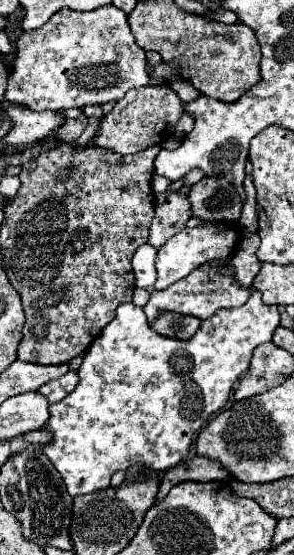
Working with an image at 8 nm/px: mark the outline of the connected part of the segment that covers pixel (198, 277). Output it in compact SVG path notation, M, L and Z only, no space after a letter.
M223 259L210 261L210 263L202 265L202 267L198 267L188 277L180 279L178 283L172 283L168 289L152 291L148 303L142 307L146 317L148 317L148 323L154 323L164 311L182 313L182 315L190 315L190 317L198 317L198 319L208 319L208 317L212 317L212 313L216 313L222 307L243 305L248 300L246 299L248 297L243 296L243 290L234 281L234 275L228 263Z

